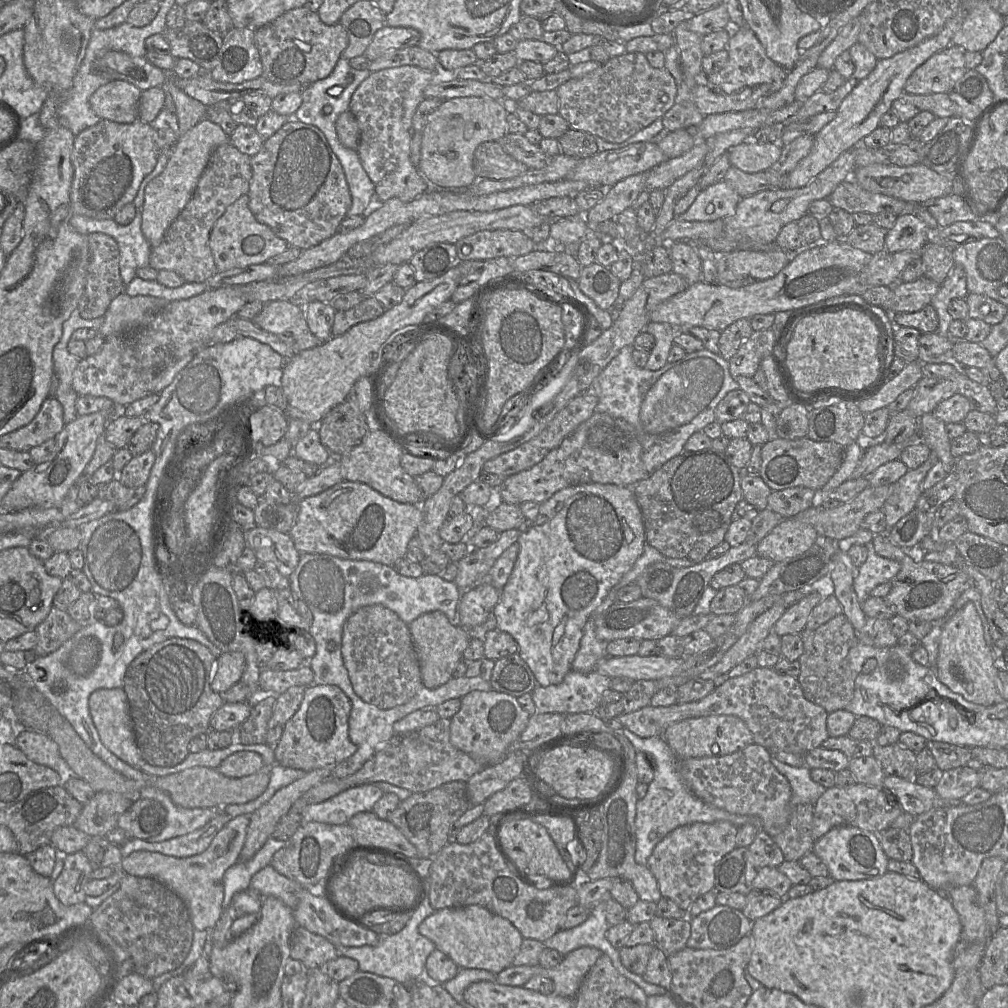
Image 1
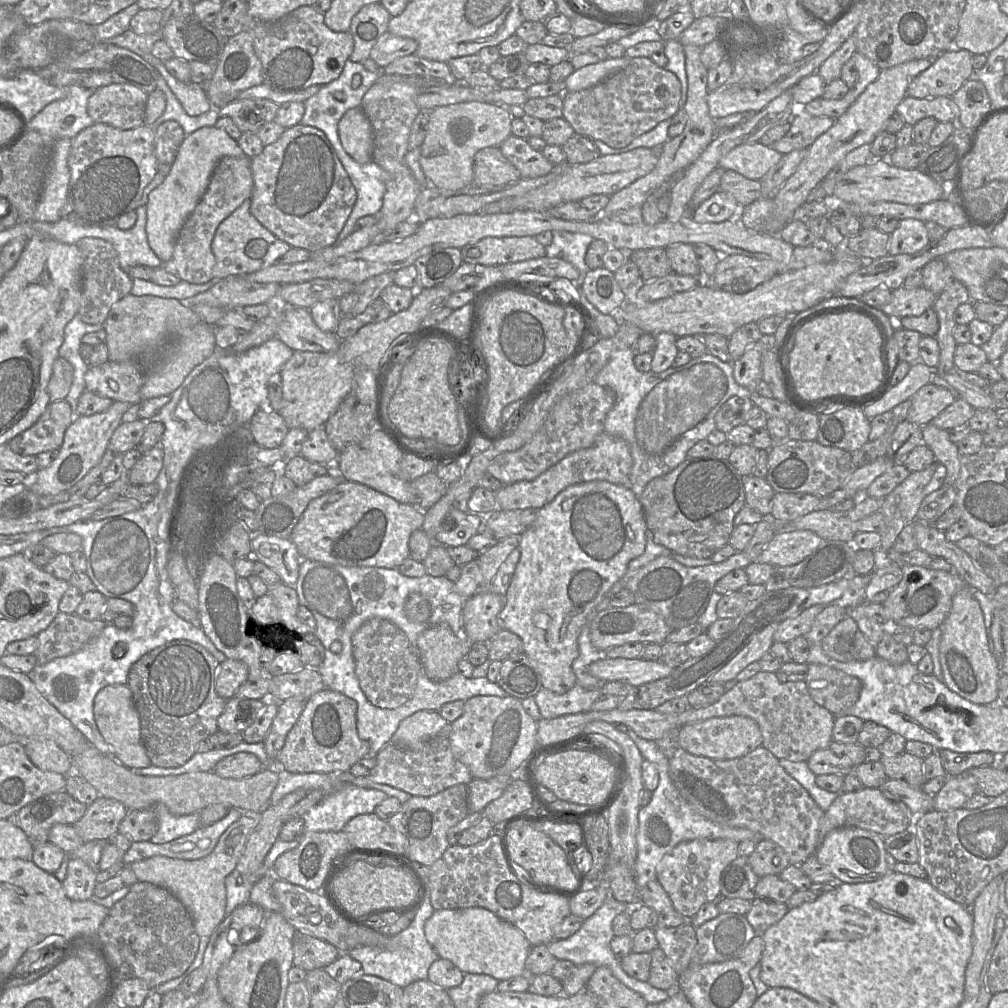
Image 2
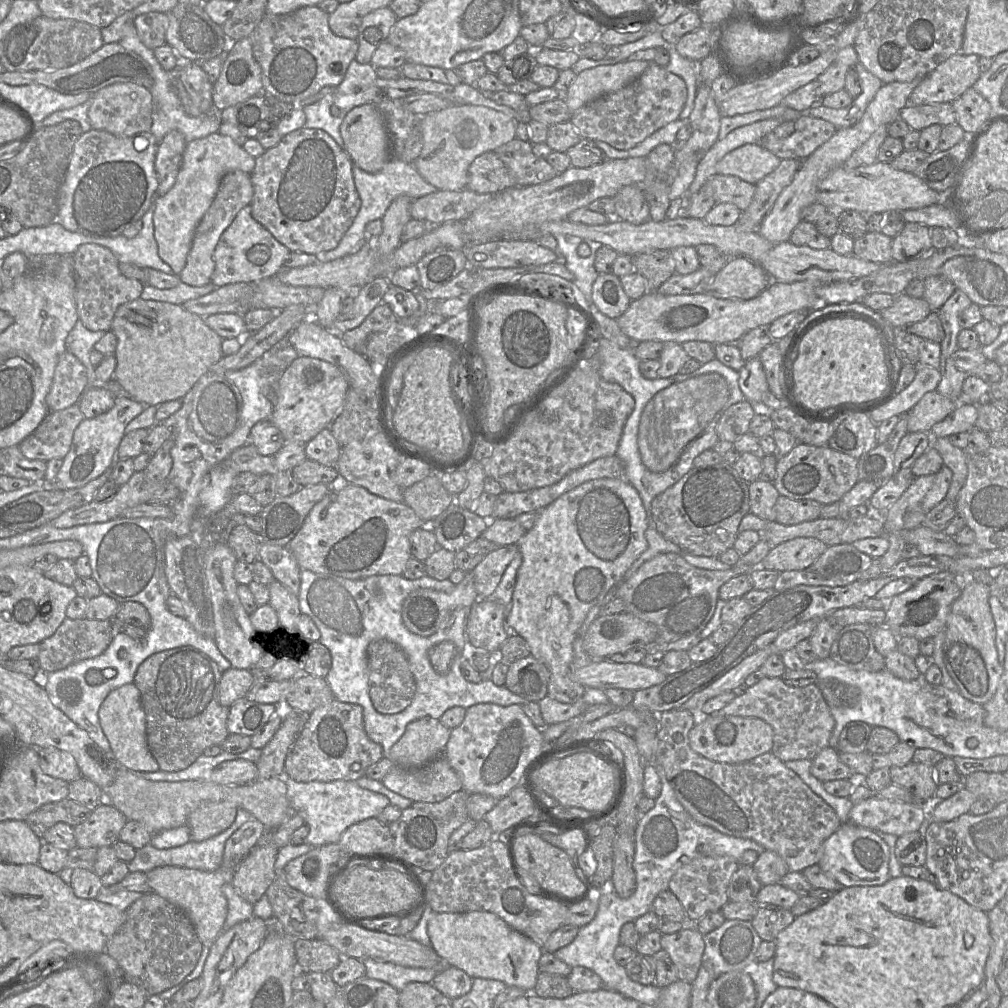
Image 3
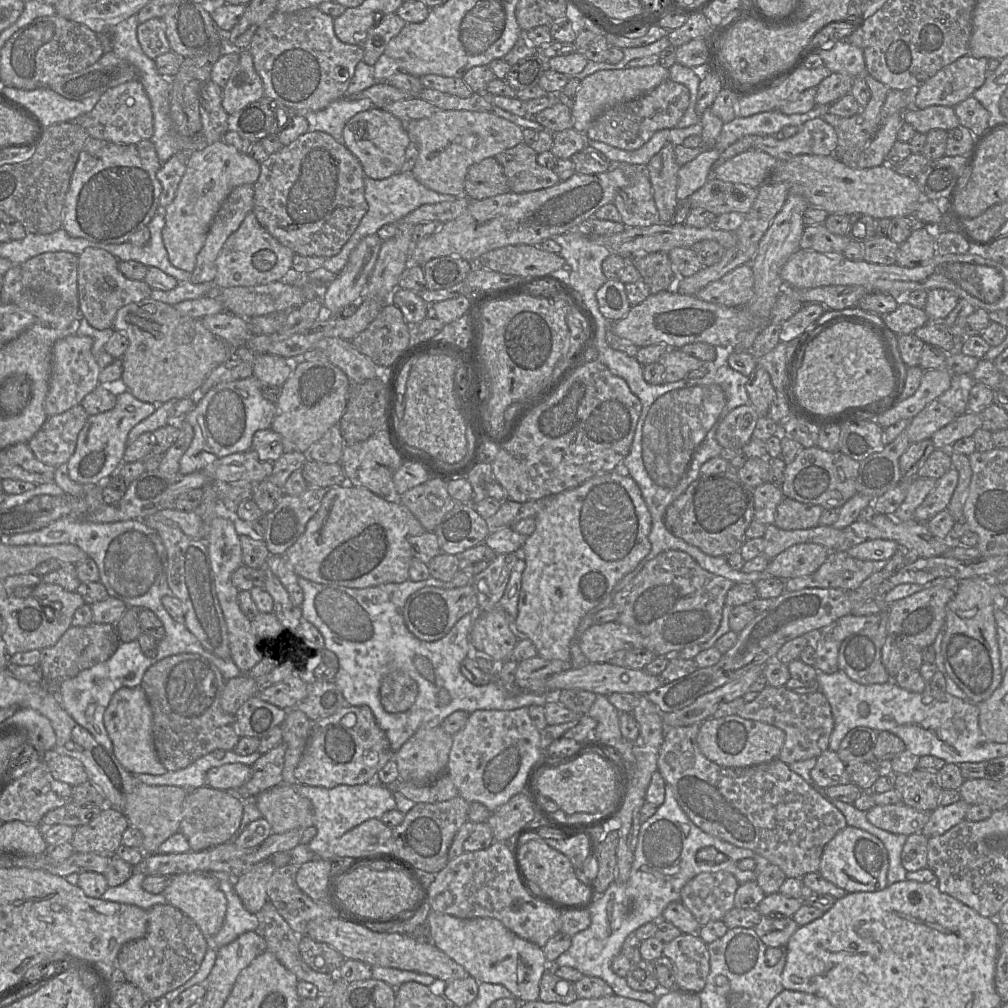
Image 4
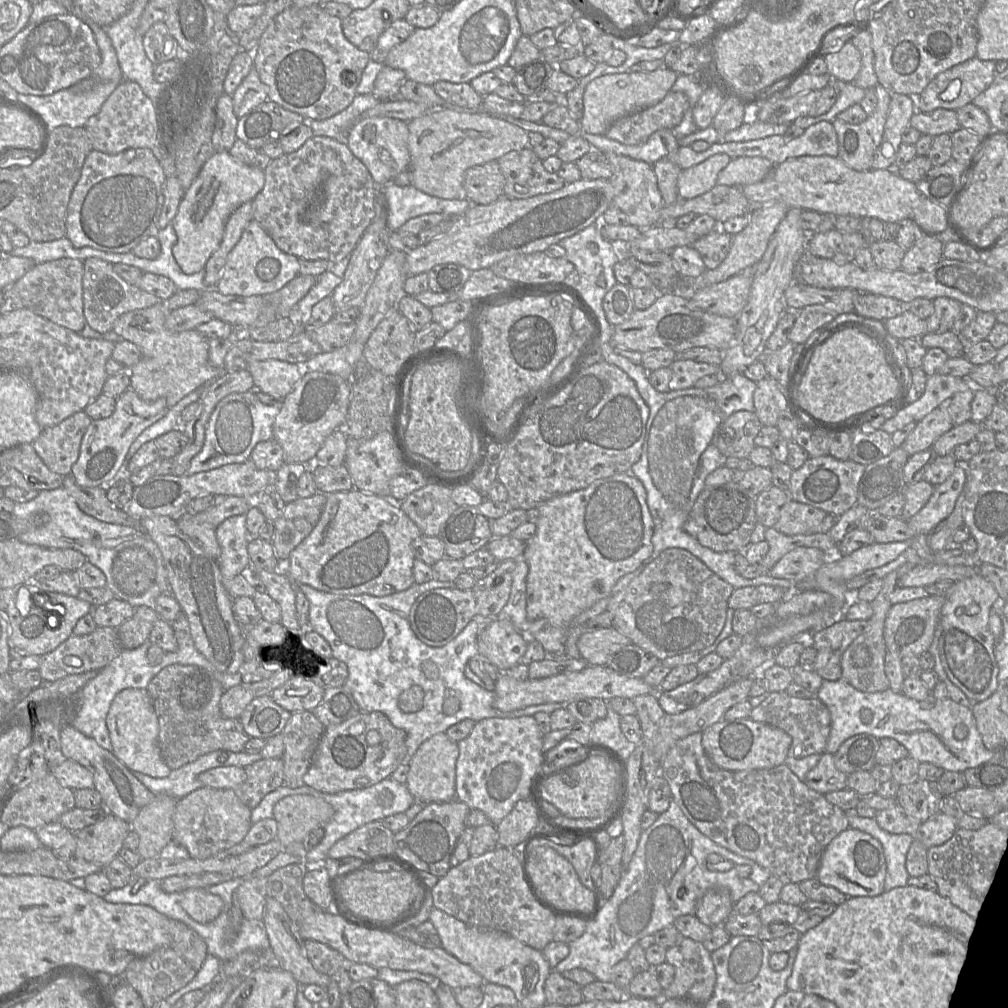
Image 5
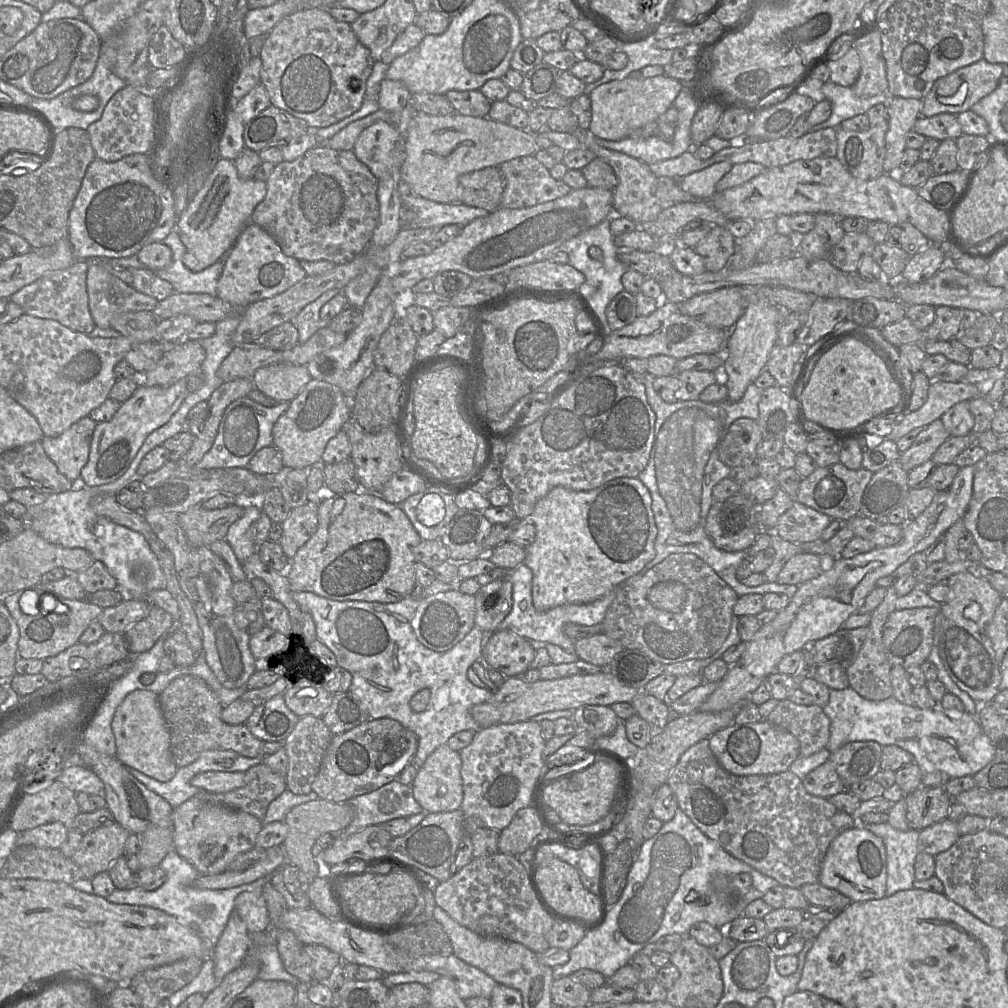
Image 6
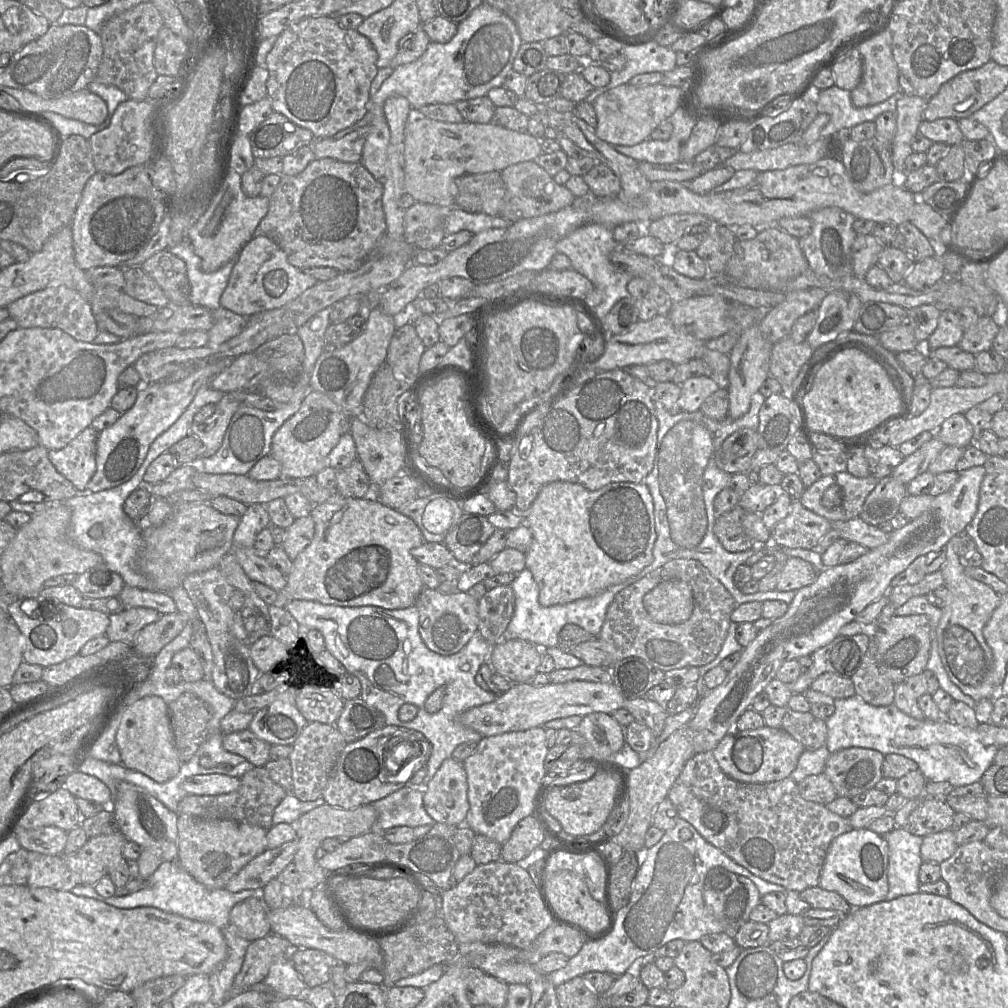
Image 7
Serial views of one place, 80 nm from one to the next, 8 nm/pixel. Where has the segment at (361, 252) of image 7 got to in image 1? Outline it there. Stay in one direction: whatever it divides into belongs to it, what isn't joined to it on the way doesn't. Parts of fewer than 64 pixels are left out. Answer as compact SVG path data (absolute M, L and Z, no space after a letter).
M295 116L289 118L277 132L263 140L259 152L250 158L250 164L252 168L252 177L248 191L249 209L260 223L267 225L279 238L285 240L288 245L306 250L320 244L339 231L340 224L343 219L345 219L347 211L351 207L352 199L343 167L330 147L325 135L319 128L311 124L303 123Z

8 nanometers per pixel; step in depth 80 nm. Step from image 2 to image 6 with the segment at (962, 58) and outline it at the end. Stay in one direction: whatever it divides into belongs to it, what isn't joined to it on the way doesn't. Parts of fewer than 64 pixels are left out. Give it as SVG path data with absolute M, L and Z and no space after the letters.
M981 59L937 79L929 93L922 99L921 116L932 117L941 113L958 115L970 110L974 104L992 93L1003 77L1003 64Z

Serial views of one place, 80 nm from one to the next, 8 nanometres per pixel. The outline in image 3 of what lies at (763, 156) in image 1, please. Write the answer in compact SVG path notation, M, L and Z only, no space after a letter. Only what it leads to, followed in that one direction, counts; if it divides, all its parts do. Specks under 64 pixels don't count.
M760 143L745 144L726 154L716 165L715 175L732 175L757 184L775 170L781 159Z

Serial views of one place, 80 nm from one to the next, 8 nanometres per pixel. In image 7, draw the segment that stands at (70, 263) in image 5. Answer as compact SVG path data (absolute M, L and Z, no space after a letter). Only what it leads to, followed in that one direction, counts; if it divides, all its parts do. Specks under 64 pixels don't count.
M64 285L51 286L13 301L7 307L10 317L21 328L58 328L78 341L94 343L99 326L90 303L77 291Z

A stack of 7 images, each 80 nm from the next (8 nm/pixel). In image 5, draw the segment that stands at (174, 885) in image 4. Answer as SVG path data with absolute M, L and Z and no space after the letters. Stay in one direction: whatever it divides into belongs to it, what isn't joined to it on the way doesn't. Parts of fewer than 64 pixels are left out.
M189 888L183 890L182 892L176 892L176 893L181 893L181 898L179 900L179 904L181 905L181 907L188 913L188 915L192 919L201 924L208 924L212 922L220 915L220 913L223 910L223 900L221 899L221 897L211 894L210 892L207 891L206 888Z

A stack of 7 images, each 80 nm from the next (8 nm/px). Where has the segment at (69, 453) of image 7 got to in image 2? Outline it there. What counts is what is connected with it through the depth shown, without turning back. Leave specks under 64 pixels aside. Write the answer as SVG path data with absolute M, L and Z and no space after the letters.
M50 402L37 422L12 438L7 445L20 455L36 456L45 451L58 451L65 431L74 418L75 414L68 402Z

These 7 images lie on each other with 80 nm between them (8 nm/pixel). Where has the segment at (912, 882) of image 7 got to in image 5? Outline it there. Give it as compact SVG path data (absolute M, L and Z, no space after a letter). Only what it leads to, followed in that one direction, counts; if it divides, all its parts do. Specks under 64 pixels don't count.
M856 809L844 813L849 827L866 832L881 843L886 860L885 891L908 885L910 876L906 869L906 856L914 836L889 833L880 828L875 819L859 816Z

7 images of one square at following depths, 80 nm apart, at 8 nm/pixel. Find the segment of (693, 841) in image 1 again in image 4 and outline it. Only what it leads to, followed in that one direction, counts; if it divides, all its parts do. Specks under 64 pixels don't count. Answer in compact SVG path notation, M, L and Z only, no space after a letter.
M725 871L703 872L688 881L680 891L680 900L703 926L722 920L734 906L739 884Z

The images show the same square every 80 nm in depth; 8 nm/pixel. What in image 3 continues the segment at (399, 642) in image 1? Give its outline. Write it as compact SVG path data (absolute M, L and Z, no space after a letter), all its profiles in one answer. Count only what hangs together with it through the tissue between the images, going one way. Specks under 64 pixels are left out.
M378 639L368 645L366 655L373 707L382 714L396 714L406 709L415 695L415 680L404 651L387 639Z

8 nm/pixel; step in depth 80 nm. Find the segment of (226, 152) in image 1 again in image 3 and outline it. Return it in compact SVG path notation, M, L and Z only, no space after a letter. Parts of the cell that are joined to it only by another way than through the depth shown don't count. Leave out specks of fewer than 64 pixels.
M234 170L223 176L213 202L195 230L186 265L178 275L180 281L191 286L203 286L212 281L215 269L214 250L218 240L221 234L232 223L238 212L251 204L252 198L253 186L250 174Z

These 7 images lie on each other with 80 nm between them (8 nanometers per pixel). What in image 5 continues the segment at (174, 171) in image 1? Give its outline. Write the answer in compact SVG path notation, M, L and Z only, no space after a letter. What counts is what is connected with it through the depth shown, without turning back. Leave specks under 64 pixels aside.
M214 152L207 160L184 192L171 222L177 236L172 253L185 274L194 274L204 269L221 243L225 224L232 212L243 203L253 201L264 183L264 171L238 161L229 152Z

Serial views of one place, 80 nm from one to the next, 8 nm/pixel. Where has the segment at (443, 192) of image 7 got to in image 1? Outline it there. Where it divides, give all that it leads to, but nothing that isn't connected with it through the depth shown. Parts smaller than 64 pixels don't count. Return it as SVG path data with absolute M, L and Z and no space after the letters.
M458 97L443 101L428 117L423 130L419 171L433 188L444 190L468 190L479 178L473 158L476 148L484 142L499 141L508 132L507 114L500 100L489 97Z

